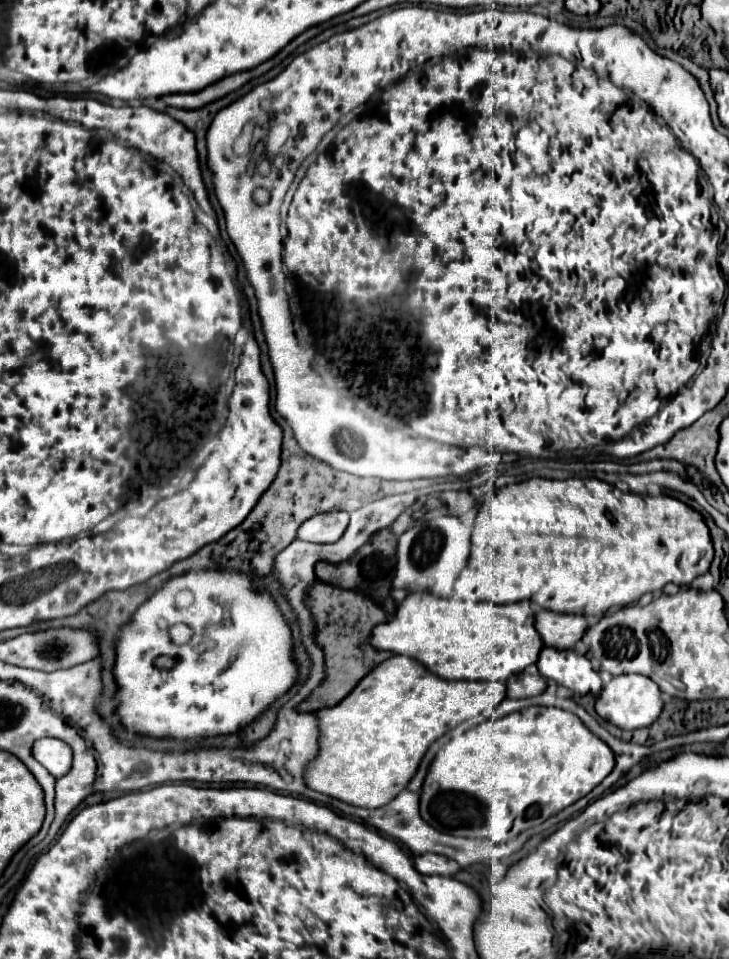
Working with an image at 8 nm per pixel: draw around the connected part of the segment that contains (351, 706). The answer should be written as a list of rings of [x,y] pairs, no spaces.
[[[394,656],[386,662],[382,662],[378,668],[374,668],[366,678],[360,680],[360,684],[352,690],[352,694],[348,694],[338,706],[334,708],[326,708],[326,710],[320,710],[316,712],[318,718],[320,718],[320,752],[316,756],[316,760],[308,766],[306,770],[306,784],[316,790],[316,792],[322,792],[326,796],[332,796],[332,798],[338,798],[346,804],[352,804],[352,806],[362,806],[362,808],[378,808],[378,806],[386,806],[386,802],[390,802],[392,798],[396,798],[406,786],[408,782],[414,778],[416,770],[418,770],[418,764],[420,760],[424,758],[426,750],[430,748],[430,744],[434,740],[438,740],[440,736],[444,736],[450,728],[456,728],[458,724],[462,724],[464,720],[470,720],[474,718],[476,714],[484,712],[486,708],[494,708],[502,698],[506,696],[506,684],[504,682],[450,682],[450,680],[442,680],[438,676],[434,676],[432,672],[428,672],[422,664],[418,664],[418,660],[414,658],[408,658],[408,656]]]

